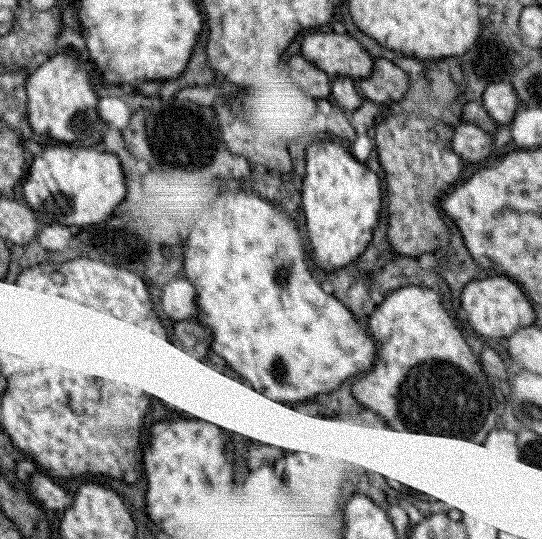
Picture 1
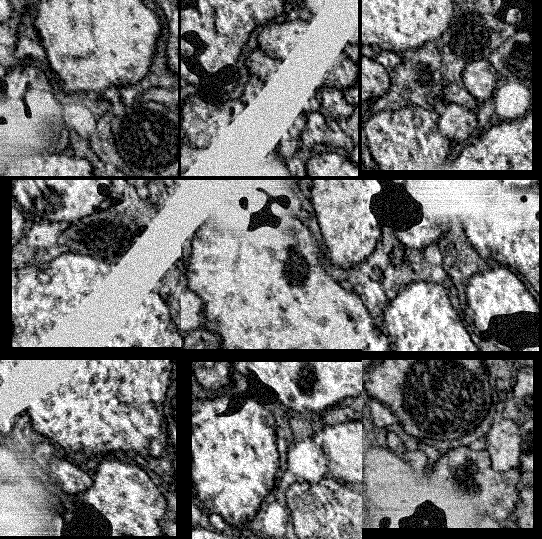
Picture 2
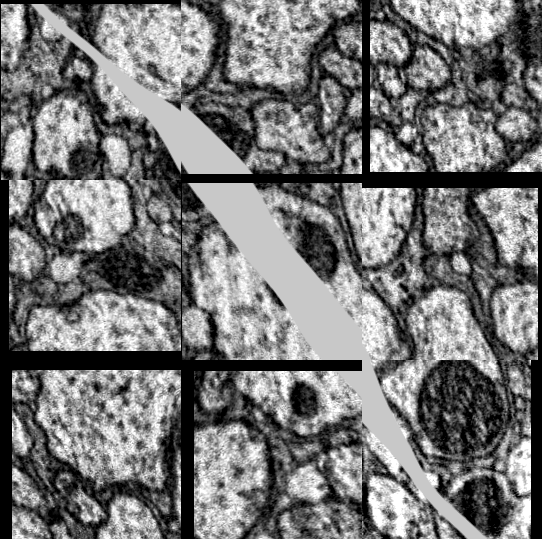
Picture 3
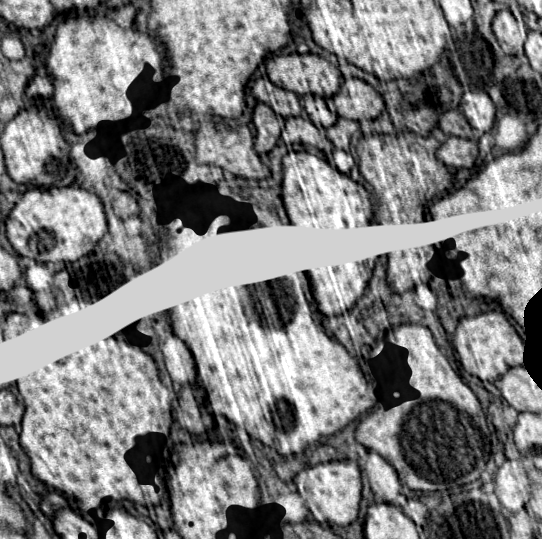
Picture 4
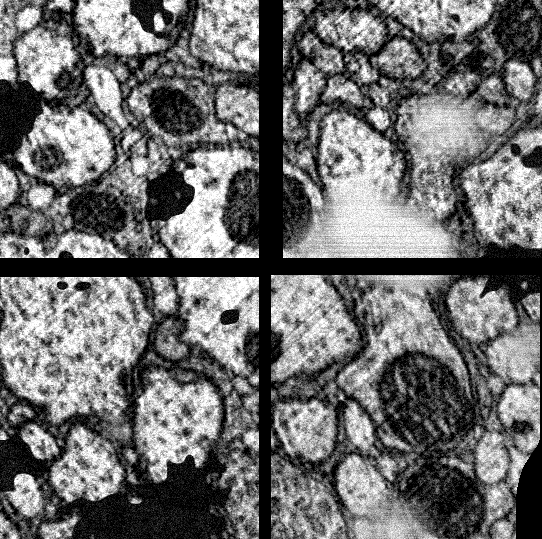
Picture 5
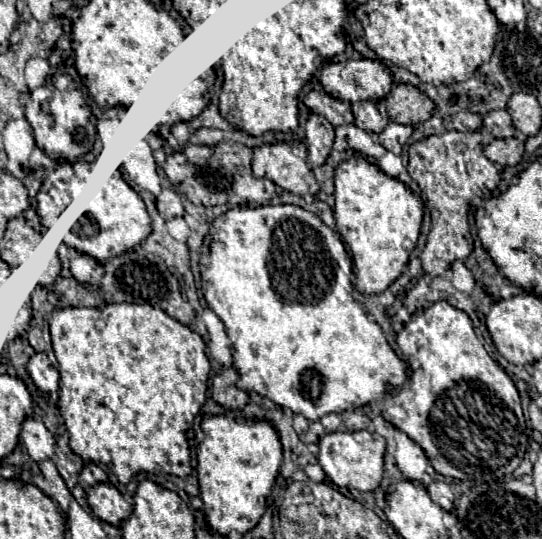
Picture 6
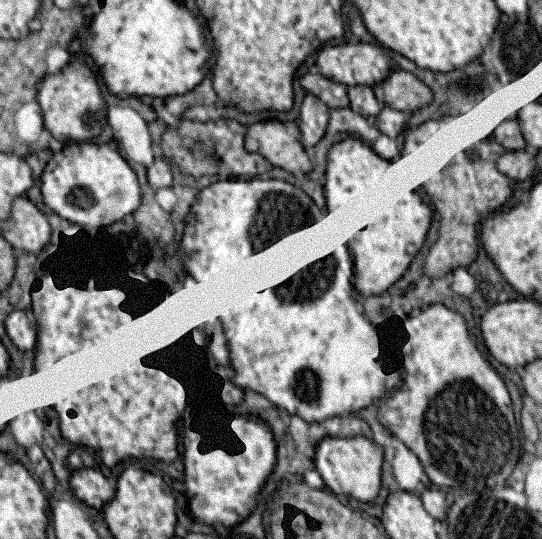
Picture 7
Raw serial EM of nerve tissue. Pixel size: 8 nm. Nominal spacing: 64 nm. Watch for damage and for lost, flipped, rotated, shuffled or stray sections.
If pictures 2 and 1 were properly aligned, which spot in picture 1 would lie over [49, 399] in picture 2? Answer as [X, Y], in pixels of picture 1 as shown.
[26, 416]

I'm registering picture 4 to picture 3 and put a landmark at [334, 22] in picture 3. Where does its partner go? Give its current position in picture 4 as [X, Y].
[266, 54]

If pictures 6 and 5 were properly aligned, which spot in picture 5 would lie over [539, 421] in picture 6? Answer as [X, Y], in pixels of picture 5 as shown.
[486, 399]

